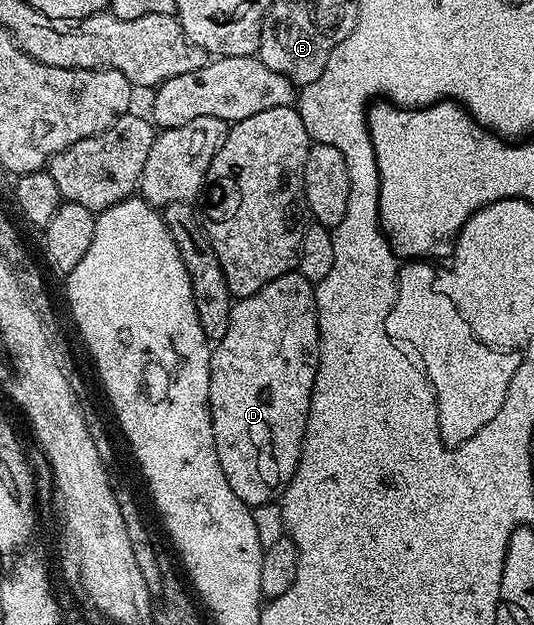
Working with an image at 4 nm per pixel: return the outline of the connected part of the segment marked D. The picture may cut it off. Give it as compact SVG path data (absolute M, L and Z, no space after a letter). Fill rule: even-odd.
M299 270L288 271L282 277L262 285L258 293L254 293L245 299L235 300L230 313L230 326L226 328L226 334L222 341L218 341L212 347L212 360L210 361L210 393L208 394L208 408L212 414L212 428L214 429L214 445L218 449L218 461L222 465L222 473L226 473L226 481L234 493L243 503L249 507L262 506L279 500L288 483L294 477L296 466L302 453L302 441L306 433L306 421L310 413L310 397L316 380L316 367L320 363L320 330L318 329L318 317L316 316L316 292L313 284L306 277L302 277Z

